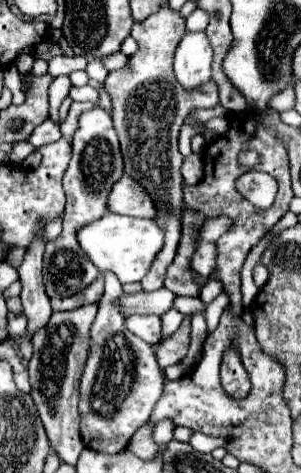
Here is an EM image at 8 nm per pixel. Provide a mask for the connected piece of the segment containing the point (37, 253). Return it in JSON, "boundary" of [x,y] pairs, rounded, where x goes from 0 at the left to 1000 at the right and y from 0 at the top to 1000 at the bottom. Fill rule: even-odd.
{"boundary":[[[123,490],[110,516],[96,520],[83,550],[70,558],[70,605],[76,605],[76,651],[83,668],[96,672],[96,706],[150,689],[150,681],[169,668],[169,643],[143,609],[136,588],[136,550],[143,550],[143,524],[150,516],[130,507],[136,490]]]}

